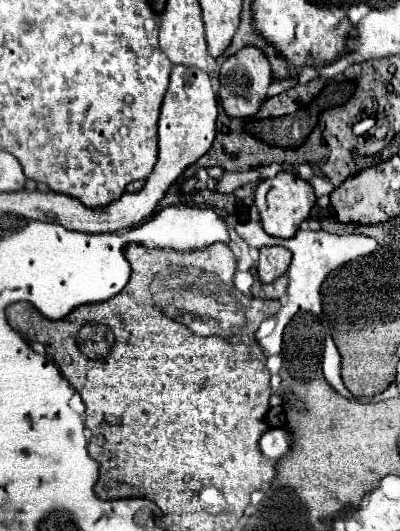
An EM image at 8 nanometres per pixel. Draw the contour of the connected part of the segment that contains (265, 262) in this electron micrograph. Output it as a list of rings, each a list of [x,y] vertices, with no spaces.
[[[269,246],[269,248],[261,248],[261,256],[259,256],[259,278],[261,282],[273,282],[275,278],[283,276],[287,272],[291,264],[291,250],[283,248],[283,246]]]

